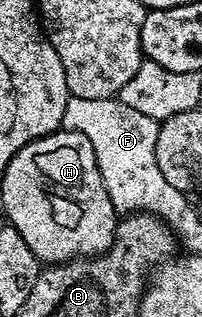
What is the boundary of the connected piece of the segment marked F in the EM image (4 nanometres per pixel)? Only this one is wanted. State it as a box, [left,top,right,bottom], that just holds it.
[61,97,186,219]

